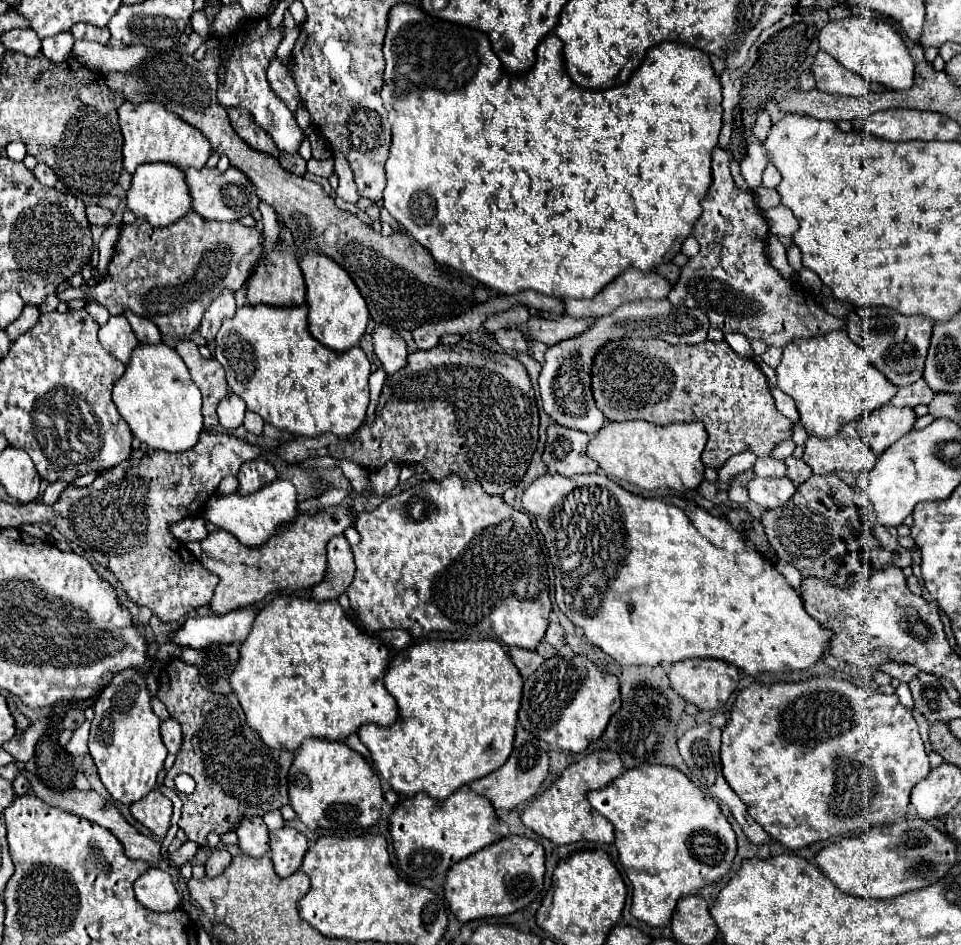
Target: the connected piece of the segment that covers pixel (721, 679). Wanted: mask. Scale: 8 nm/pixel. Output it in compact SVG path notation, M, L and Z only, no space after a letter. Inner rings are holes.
M690 659L690 661L682 661L682 663L674 663L670 673L670 685L672 689L686 699L688 703L694 703L700 711L714 711L720 709L728 697L732 695L732 691L738 687L738 679L740 679L740 671L738 667L726 663L726 661L714 661L714 659Z

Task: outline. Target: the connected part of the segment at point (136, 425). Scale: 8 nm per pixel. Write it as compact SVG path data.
M142 343L132 351L132 359L126 365L122 379L114 383L112 401L116 403L124 421L130 425L134 437L138 437L150 449L180 453L198 443L202 433L200 389L190 379L182 357L178 357L176 349L168 347L166 343Z

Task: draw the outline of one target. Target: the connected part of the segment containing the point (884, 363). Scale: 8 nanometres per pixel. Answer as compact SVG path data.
M856 305L846 317L846 331L868 355L868 361L896 387L912 385L922 377L924 359L932 337L932 319L924 315L902 315L890 307Z

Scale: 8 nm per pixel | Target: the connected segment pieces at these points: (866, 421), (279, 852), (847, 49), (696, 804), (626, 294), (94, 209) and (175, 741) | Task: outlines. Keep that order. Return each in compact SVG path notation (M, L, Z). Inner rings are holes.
M882 405L858 421L858 433L870 443L876 455L882 455L894 441L910 433L916 415L912 409L898 409L894 405Z
M282 827L270 833L270 859L280 877L290 877L300 869L306 849L308 839L292 827Z
M846 17L838 21L828 21L818 33L820 51L832 55L846 69L862 75L866 81L882 83L888 89L908 89L914 83L914 61L904 45L902 37L892 25L876 17Z
M642 765L624 771L614 783L588 795L590 805L610 819L616 831L616 849L626 877L632 883L632 915L650 927L670 925L678 899L698 893L702 887L724 877L736 857L736 833L714 799L706 797L682 771L664 765Z
M628 269L626 273L618 275L610 285L606 285L596 297L588 301L564 299L564 307L566 315L570 317L604 317L622 303L640 299L664 299L668 291L670 283L664 277L658 277L658 273Z
M88 205L86 213L88 213L90 225L100 225L100 227L108 227L112 223L112 215L114 215L110 209L100 207L100 205Z
M174 719L164 721L160 731L162 731L162 741L164 741L168 753L178 755L182 751L182 729L180 729L178 721L174 721Z

